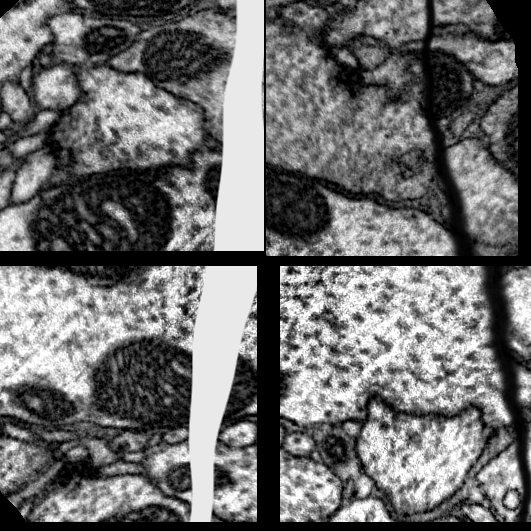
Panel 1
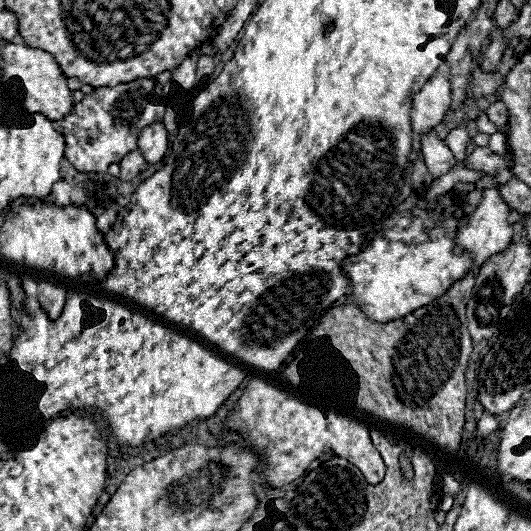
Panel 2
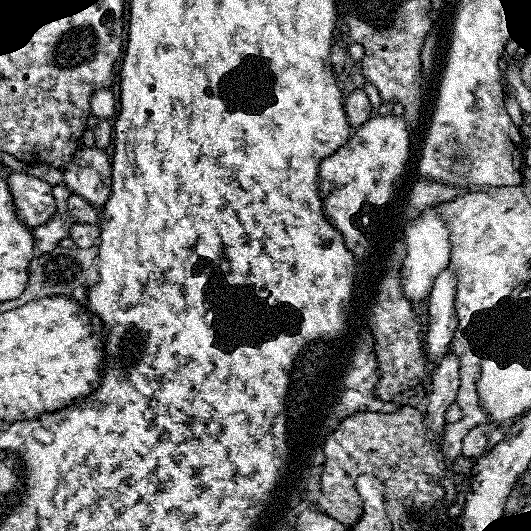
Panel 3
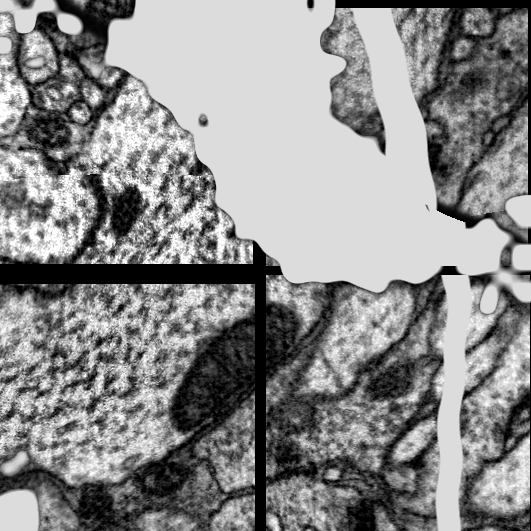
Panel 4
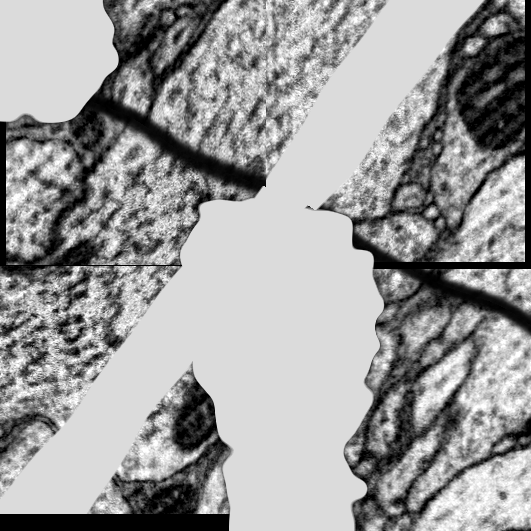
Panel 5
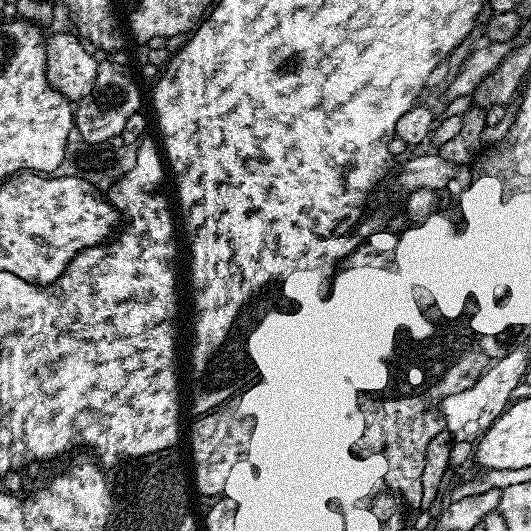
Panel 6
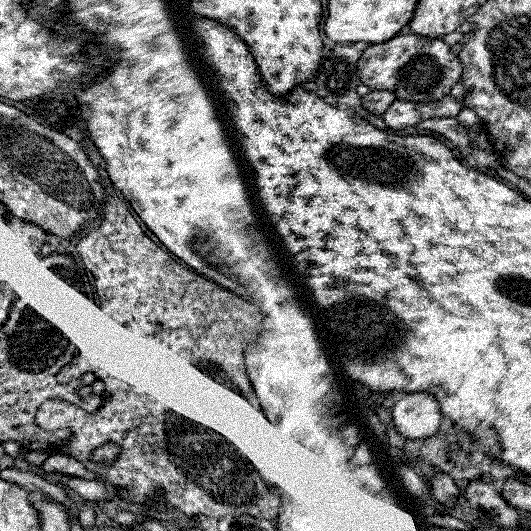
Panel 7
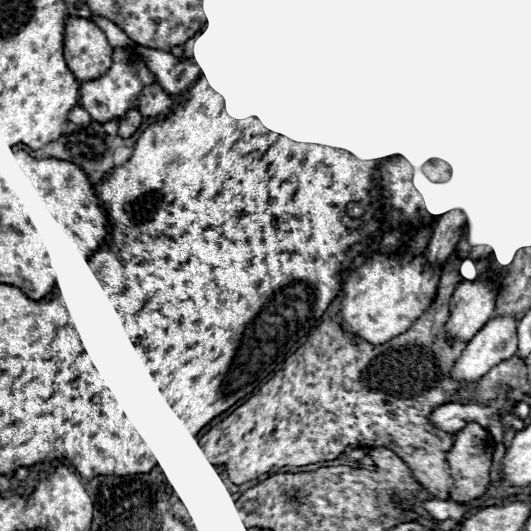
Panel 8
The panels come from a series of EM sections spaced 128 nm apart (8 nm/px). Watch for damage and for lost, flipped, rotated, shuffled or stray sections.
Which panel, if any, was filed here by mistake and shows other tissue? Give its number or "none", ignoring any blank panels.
none

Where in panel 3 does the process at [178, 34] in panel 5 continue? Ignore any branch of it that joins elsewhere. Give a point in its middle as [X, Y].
[103, 132]

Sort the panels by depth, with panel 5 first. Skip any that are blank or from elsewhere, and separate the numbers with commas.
5, 3, 4, 8, 6, 7, 2, 1

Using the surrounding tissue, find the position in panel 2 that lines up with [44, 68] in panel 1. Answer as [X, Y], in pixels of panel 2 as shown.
[518, 203]

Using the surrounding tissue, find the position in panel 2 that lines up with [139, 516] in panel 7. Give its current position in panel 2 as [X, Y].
[473, 449]

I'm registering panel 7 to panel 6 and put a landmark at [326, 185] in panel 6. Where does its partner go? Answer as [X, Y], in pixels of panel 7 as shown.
[346, 315]

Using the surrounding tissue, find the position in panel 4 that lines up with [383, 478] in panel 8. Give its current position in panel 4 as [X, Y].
[370, 495]

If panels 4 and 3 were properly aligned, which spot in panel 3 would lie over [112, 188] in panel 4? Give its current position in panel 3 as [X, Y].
[114, 305]

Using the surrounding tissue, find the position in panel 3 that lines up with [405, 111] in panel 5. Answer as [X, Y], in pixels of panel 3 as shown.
[296, 44]

